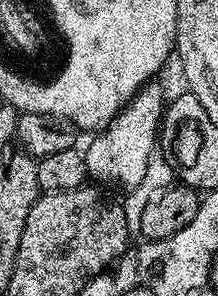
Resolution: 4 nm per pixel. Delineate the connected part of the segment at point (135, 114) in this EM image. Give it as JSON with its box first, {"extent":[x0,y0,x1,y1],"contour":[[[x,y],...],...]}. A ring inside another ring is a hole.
{"extent":[82,80,166,192],"contour":[[[153,80],[148,85],[141,86],[139,92],[124,105],[120,115],[106,129],[99,131],[93,137],[96,139],[88,147],[83,147],[82,153],[86,160],[89,179],[94,180],[94,178],[97,178],[100,182],[109,182],[112,186],[121,186],[124,192],[131,192],[134,188],[138,188],[138,184],[142,184],[142,176],[146,176],[146,164],[150,164],[152,155],[157,153],[158,150],[156,138],[158,142],[158,135],[162,130],[162,119],[166,109],[164,90],[158,83],[159,81]]]}

